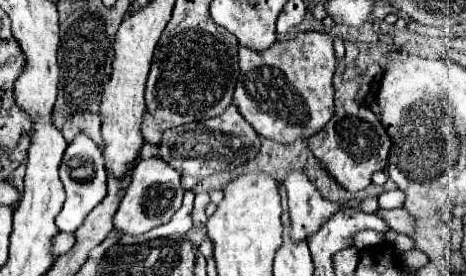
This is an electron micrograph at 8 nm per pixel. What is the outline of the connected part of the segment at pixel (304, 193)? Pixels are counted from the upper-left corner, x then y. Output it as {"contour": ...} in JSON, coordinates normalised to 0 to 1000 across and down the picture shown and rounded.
{"contour":[[[639,616],[618,623],[609,674],[618,688],[618,746],[627,790],[618,855],[631,884],[657,877],[691,826],[691,812],[700,812],[734,754],[742,746],[768,754],[777,739],[777,717],[730,725],[730,732],[691,717],[687,696],[665,667],[665,652]]]}

